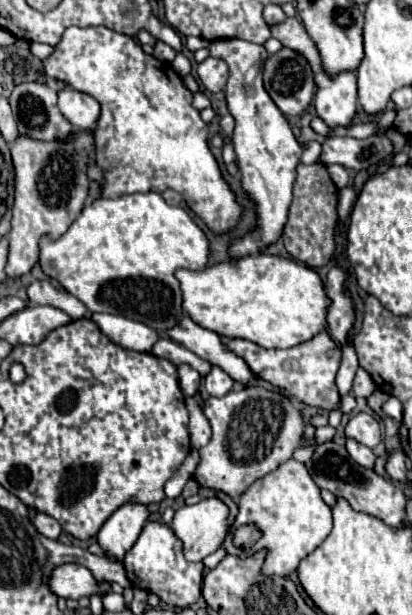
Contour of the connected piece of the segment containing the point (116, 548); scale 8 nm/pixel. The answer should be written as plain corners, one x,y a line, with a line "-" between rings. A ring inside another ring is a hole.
124,504
120,506
100,528
98,544
118,560
134,546
144,524
150,518
150,510
144,504

